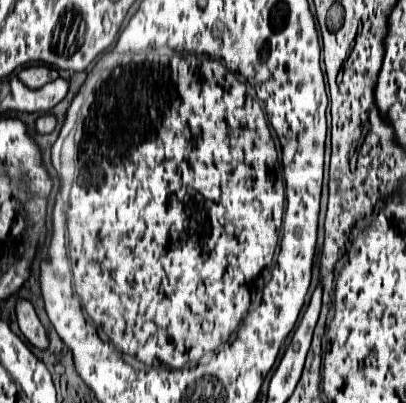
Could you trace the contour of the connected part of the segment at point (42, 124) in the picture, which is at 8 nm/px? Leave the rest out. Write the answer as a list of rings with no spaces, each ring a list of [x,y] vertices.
[[[44,114],[44,116],[40,116],[40,118],[36,120],[36,130],[38,130],[40,134],[52,132],[54,128],[56,128],[56,116],[52,116],[52,114]]]

